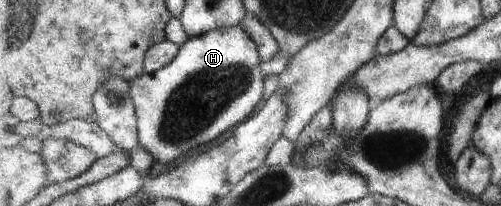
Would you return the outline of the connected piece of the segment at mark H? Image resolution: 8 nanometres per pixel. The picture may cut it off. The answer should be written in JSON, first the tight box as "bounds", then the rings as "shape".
{"bounds":[128,25,264,165],"shape":[[[242,25],[222,27],[198,37],[191,37],[181,46],[178,57],[154,74],[140,74],[128,81],[128,95],[136,108],[139,146],[152,155],[155,162],[165,165],[180,161],[192,150],[218,140],[224,132],[245,122],[259,108],[264,98],[264,71],[258,46]]]}

